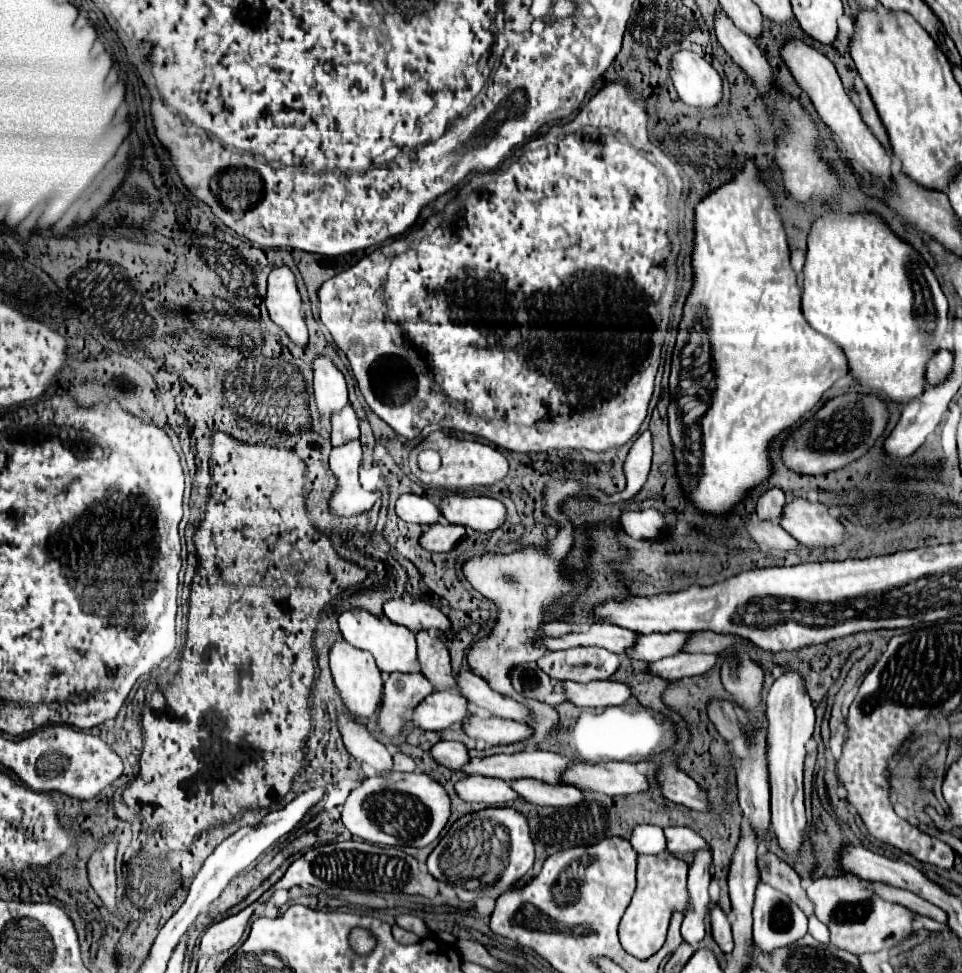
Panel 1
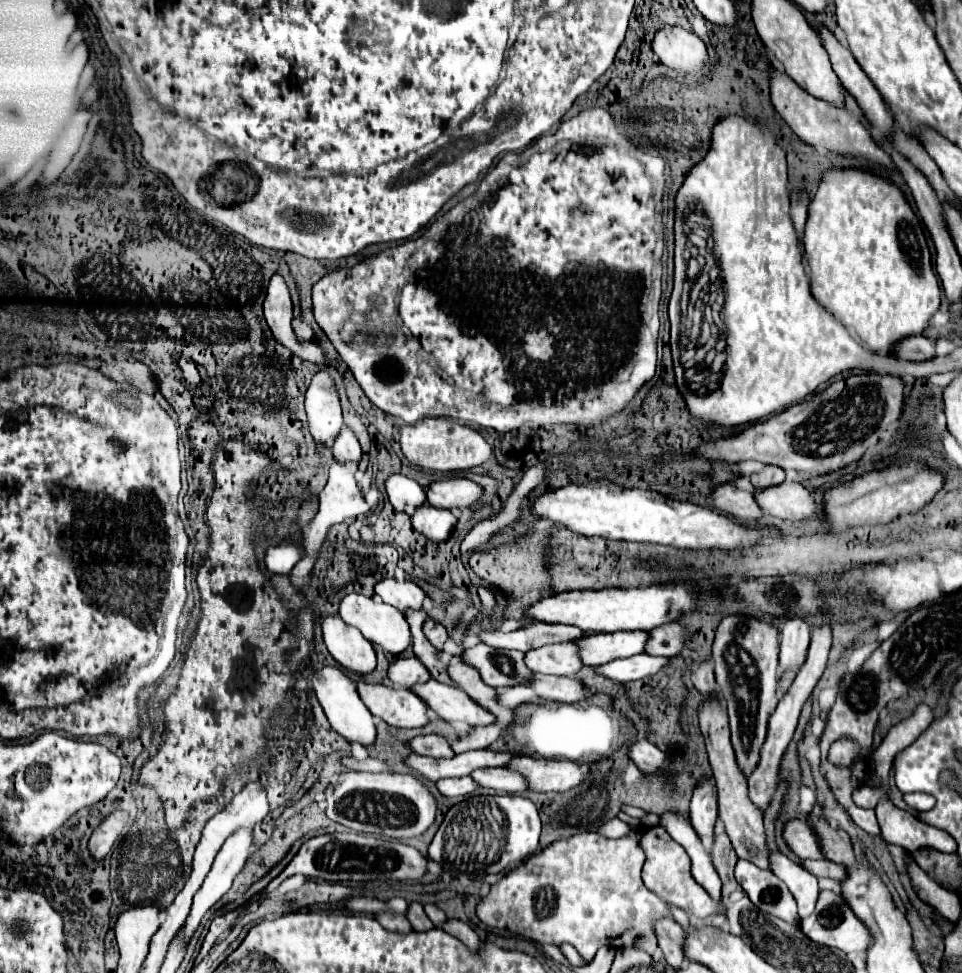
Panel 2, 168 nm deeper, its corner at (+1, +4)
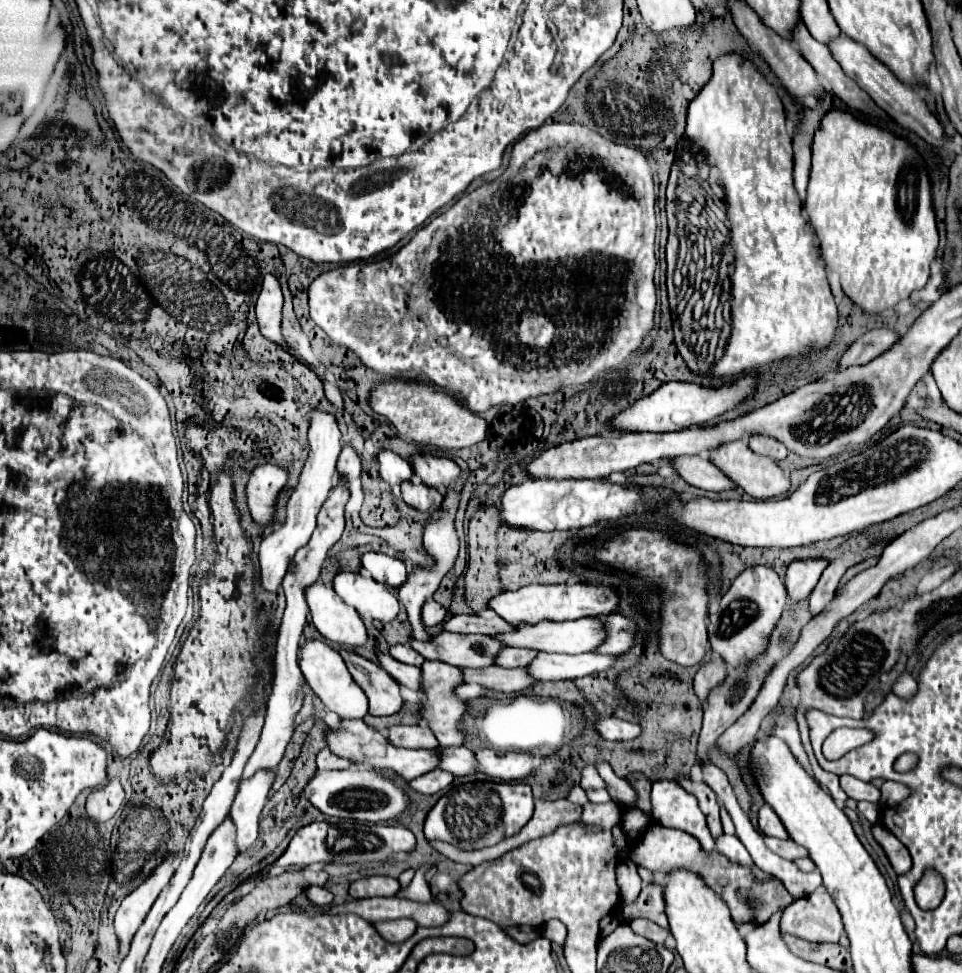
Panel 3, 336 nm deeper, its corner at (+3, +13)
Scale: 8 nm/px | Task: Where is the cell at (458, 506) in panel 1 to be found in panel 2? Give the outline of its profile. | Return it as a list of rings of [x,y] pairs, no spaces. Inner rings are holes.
[[[449,478],[431,482],[427,488],[427,502],[437,508],[465,508],[477,502],[483,494],[483,488],[467,478]]]

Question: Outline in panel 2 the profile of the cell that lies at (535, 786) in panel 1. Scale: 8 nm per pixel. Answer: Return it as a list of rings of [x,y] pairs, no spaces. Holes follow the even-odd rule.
[[[487,768],[487,770],[477,770],[471,776],[479,786],[493,788],[497,792],[507,792],[507,794],[517,794],[527,790],[527,780],[519,772],[511,772],[507,768]]]

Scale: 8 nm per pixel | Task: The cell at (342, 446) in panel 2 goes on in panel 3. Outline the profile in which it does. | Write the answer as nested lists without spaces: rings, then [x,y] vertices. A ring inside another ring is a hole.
[[[345,445],[341,449],[341,455],[337,459],[337,471],[341,475],[345,475],[347,483],[351,483],[351,479],[359,477],[359,473],[361,473],[361,459],[359,459],[357,451],[351,445]]]

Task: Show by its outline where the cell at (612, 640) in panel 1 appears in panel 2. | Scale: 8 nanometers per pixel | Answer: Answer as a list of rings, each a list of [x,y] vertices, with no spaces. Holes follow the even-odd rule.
[[[531,622],[519,630],[513,632],[481,632],[479,638],[481,642],[493,646],[493,648],[513,648],[513,650],[533,650],[541,648],[545,644],[555,644],[555,642],[571,642],[583,638],[585,632],[581,632],[575,626],[563,626],[563,624],[545,624],[545,622]]]

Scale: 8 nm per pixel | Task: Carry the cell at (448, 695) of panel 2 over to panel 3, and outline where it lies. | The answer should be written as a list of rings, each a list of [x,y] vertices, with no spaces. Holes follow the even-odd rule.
[[[379,655],[379,663],[401,685],[405,685],[405,687],[409,687],[409,689],[413,689],[417,693],[423,693],[423,685],[421,685],[423,677],[421,677],[421,669],[419,667],[403,665],[403,663],[391,659],[391,655]]]

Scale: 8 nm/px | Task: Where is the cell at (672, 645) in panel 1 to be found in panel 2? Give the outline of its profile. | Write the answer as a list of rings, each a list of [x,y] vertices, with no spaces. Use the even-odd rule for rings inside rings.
[[[611,632],[589,634],[585,640],[575,640],[581,648],[581,662],[585,666],[601,666],[617,658],[641,654],[647,642],[647,632]]]

